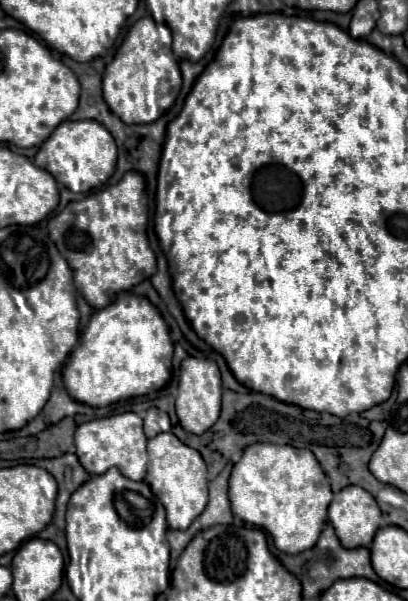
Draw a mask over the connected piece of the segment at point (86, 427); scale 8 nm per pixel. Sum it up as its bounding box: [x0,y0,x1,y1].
[75,412,147,480]

